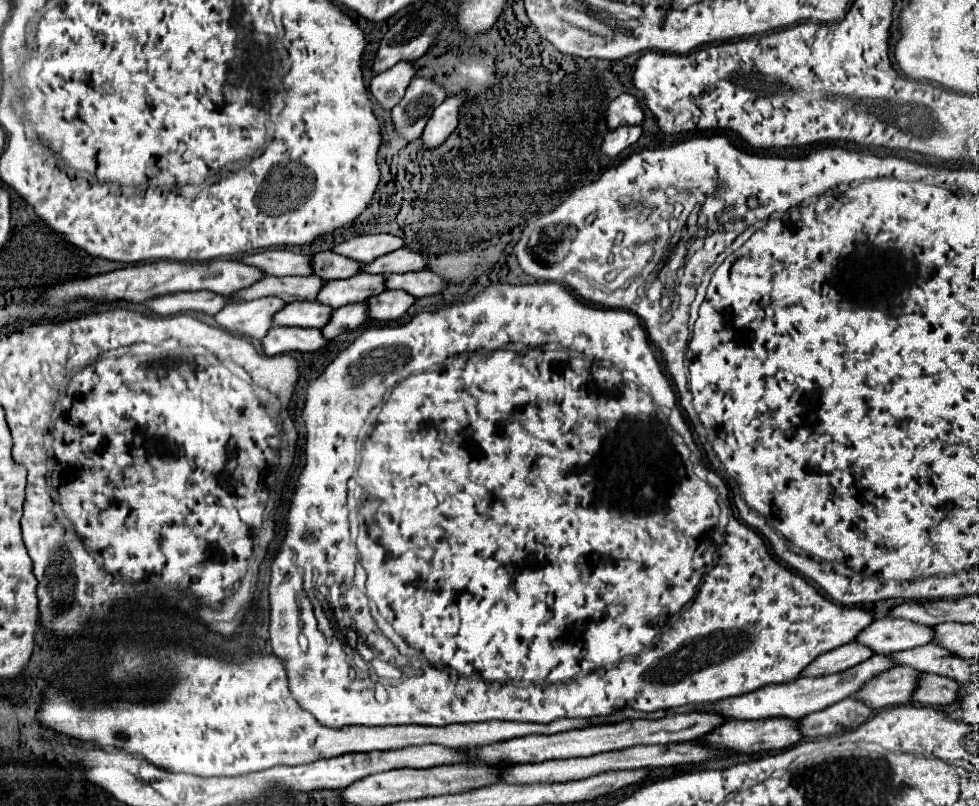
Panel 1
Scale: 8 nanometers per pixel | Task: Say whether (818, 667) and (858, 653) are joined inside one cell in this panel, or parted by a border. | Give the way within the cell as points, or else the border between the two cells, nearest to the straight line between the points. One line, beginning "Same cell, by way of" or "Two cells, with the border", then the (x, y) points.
Same cell, by way of (825, 662)

